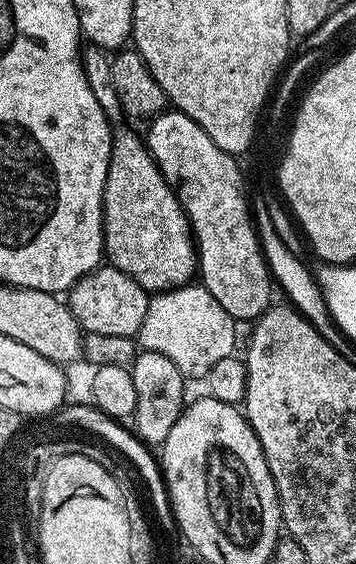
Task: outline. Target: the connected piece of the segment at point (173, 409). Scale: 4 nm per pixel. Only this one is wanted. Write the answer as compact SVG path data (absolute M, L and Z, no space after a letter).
M150 350L137 352L130 368L134 379L134 391L138 394L136 409L130 418L134 432L149 447L163 446L166 435L170 435L174 423L178 423L180 414L184 412L186 378L170 359Z

